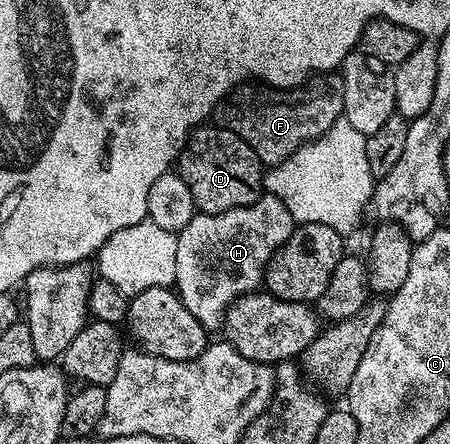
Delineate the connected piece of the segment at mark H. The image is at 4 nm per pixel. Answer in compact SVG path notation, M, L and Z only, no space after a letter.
M268 193L262 194L260 199L256 199L251 205L246 207L236 207L230 211L223 212L222 215L202 215L200 213L194 215L193 220L189 222L181 231L176 232L177 248L175 249L175 277L173 278L177 298L183 301L183 305L187 309L187 313L191 313L191 317L195 317L195 321L199 321L199 325L205 327L206 332L213 333L213 330L222 326L225 311L232 303L240 297L256 292L262 286L265 278L265 266L271 261L271 257L280 247L289 239L290 233L294 229L294 221L291 213L287 213L287 205L283 205L283 201L279 201L275 196Z

